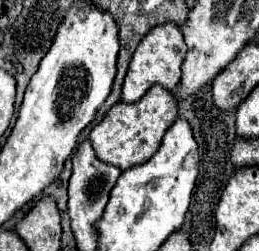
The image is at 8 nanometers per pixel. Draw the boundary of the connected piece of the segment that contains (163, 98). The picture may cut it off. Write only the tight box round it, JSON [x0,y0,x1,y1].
[90,84,178,170]

